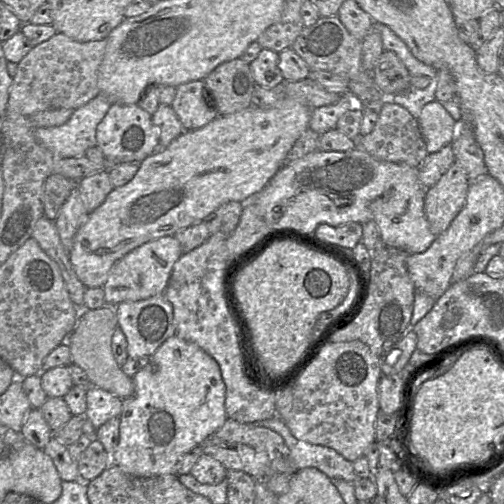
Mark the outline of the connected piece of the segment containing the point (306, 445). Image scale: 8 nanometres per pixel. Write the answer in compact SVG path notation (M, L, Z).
M275 416L251 424L266 427L282 437L290 451L295 471L304 468L316 468L329 479L341 479L350 483L354 483L358 478L352 462L346 460L338 452L329 447L296 439L280 417Z

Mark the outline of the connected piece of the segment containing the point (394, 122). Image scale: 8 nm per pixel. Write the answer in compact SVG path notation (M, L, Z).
M391 100L384 103L378 114L378 121L373 130L367 135L360 135L355 140L355 147L379 160L403 163L418 168L429 154L419 121L406 108Z

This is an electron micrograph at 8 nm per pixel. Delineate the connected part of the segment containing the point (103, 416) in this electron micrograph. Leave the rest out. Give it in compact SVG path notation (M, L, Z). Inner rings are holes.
M96 386L87 389L86 403L85 416L96 429L111 418L119 417L123 407L121 398Z

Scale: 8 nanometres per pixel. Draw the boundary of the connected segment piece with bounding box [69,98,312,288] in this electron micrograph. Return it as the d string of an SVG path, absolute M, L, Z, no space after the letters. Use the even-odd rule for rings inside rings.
M285 98L275 107L269 109L249 106L232 114L219 115L203 127L184 131L176 139L174 139L169 146L156 150L154 153L148 155L145 159L139 162L138 171L134 177L125 185L113 188L108 193L103 203L88 214L84 223L78 229L69 248L69 260L78 279L86 286L86 288L103 287L114 263L134 248L154 239L174 235L181 229L202 222L224 203L229 201L238 201L242 203L248 202L253 198L250 196L259 193L279 170L279 168L286 163L287 154L293 144L303 134L303 132L309 128L311 112L312 108L309 105L291 98Z

